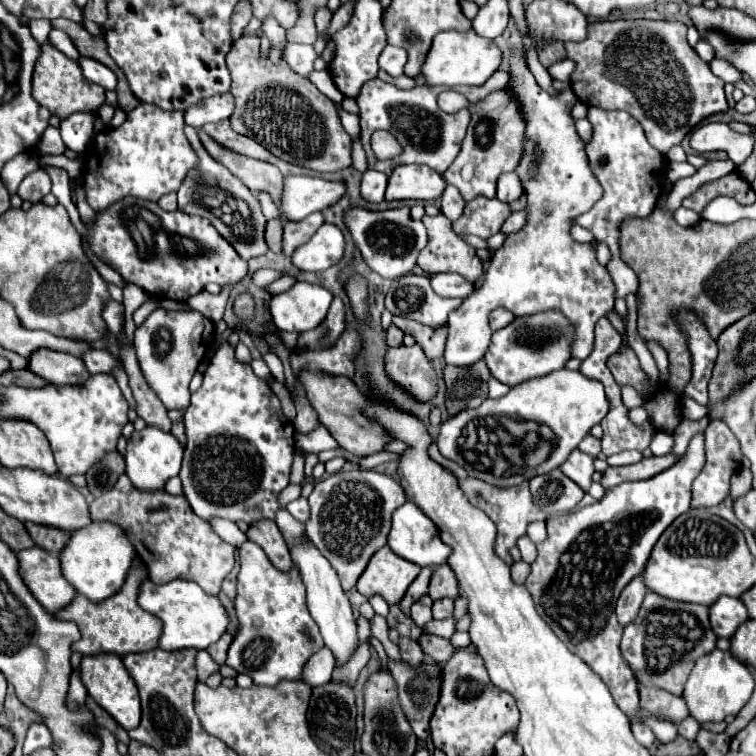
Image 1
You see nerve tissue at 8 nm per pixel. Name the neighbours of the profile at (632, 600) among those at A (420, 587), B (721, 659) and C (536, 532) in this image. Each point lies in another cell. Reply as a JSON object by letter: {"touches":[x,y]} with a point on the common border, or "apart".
{"A":"apart","B":"apart","C":"apart"}

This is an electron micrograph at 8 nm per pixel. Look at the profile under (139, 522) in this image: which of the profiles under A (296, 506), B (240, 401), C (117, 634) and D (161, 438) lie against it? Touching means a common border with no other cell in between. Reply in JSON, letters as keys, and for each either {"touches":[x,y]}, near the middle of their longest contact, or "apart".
{"A":"apart","B":{"touches":[193,509]},"C":{"touches":[146,569]},"D":{"touches":[138,488]}}

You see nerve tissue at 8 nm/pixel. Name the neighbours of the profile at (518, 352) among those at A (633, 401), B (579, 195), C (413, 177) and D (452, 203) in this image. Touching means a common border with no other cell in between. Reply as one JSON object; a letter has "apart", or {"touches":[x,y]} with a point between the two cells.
{"A":"apart","B":{"touches":[559,312]},"C":"apart","D":"apart"}

